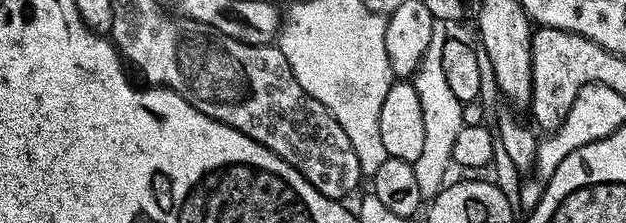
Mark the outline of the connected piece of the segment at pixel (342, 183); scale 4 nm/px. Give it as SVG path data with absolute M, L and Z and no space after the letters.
M172 19L168 24L168 33L164 35L168 47L178 51L176 61L176 85L172 90L186 103L190 103L198 111L202 111L210 119L221 121L239 133L245 133L262 147L266 147L274 155L278 155L290 167L294 167L322 195L332 201L344 199L347 193L352 193L362 182L362 174L358 167L358 155L354 155L354 147L350 147L350 139L346 131L330 115L318 99L309 97L306 91L294 79L286 59L280 54L275 44L247 45L238 43L238 39L230 39L210 26L185 19Z

